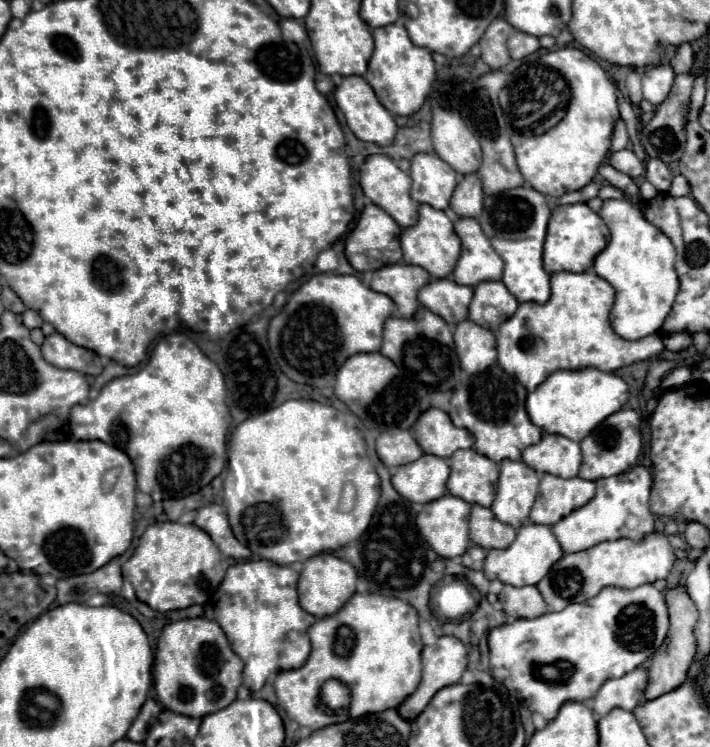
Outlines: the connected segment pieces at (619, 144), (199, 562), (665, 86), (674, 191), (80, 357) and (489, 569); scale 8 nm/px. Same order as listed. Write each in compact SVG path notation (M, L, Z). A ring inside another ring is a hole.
M622 120L616 122L616 128L614 128L614 138L612 138L612 152L618 152L622 148L628 148L630 144L630 138L628 138L628 132L626 132L626 126Z
M160 522L148 526L140 536L140 544L134 556L122 566L122 574L134 586L138 600L156 612L170 612L184 610L192 604L206 604L224 578L218 576L220 562L222 556L204 530L194 524Z
M654 66L648 68L642 74L642 92L644 92L644 100L652 102L652 104L662 104L666 100L666 96L672 90L674 84L674 70L672 66Z
M674 176L672 186L670 186L670 194L672 196L688 196L690 194L690 184L688 180L684 180L684 176Z
M58 332L44 340L42 352L50 364L56 364L56 368L68 368L68 370L76 370L76 372L92 374L92 376L102 372L100 358L92 350L86 350L68 342Z
M526 524L518 530L516 540L504 548L504 550L490 550L486 554L486 562L484 562L484 576L488 580L500 580L504 584L510 586L534 586L538 584L548 570L552 568L552 564L556 560L562 558L562 548L556 540L556 536L552 534L550 526L542 526L542 524Z

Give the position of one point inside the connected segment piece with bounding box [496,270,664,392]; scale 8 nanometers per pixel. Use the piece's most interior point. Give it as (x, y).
(571, 331)

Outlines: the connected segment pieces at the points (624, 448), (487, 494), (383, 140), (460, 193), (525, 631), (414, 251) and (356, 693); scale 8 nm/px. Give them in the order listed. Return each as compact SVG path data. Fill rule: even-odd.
M622 408L608 416L592 434L588 434L582 442L582 466L580 466L580 478L586 480L600 480L606 476L616 476L620 472L626 472L632 468L640 456L642 448L642 436L640 436L640 416L632 408Z
M456 450L450 456L448 492L470 504L490 508L496 496L500 468L496 462L480 456L476 450Z
M348 76L334 92L338 108L344 112L348 128L356 134L356 138L364 142L374 142L378 146L390 146L394 144L394 136L398 132L398 126L394 122L394 116L376 100L376 94L372 92L370 84L362 76Z
M468 174L458 182L450 208L460 218L480 218L480 212L484 210L484 192L478 174Z
M652 584L638 586L634 590L604 588L592 600L582 604L570 604L562 612L550 612L534 620L518 618L510 624L498 626L488 634L490 646L490 674L502 682L508 690L516 690L520 702L528 710L542 714L546 720L554 720L560 706L568 700L584 702L596 696L598 688L608 678L620 678L640 664L644 664L660 646L668 632L668 610L664 594Z
M428 204L420 206L418 222L412 228L402 230L400 244L402 244L402 256L404 256L402 260L406 264L414 264L428 270L432 278L448 278L460 256L460 238L454 232L452 220L444 212L436 208L428 208Z
M354 594L348 600L348 604L340 608L340 612L316 620L316 624L308 628L308 636L312 642L312 652L306 664L298 670L278 672L274 680L278 706L284 708L288 718L296 720L300 726L308 726L310 730L320 730L328 724L344 722L346 718L360 718L364 714L376 714L388 708L398 708L420 684L422 642L418 634L418 614L410 604L404 604L402 600L392 600L392 598L376 596L376 594ZM330 678L336 678L350 688L352 702L348 710L336 712L330 708L324 708L324 704L318 700L320 686Z

